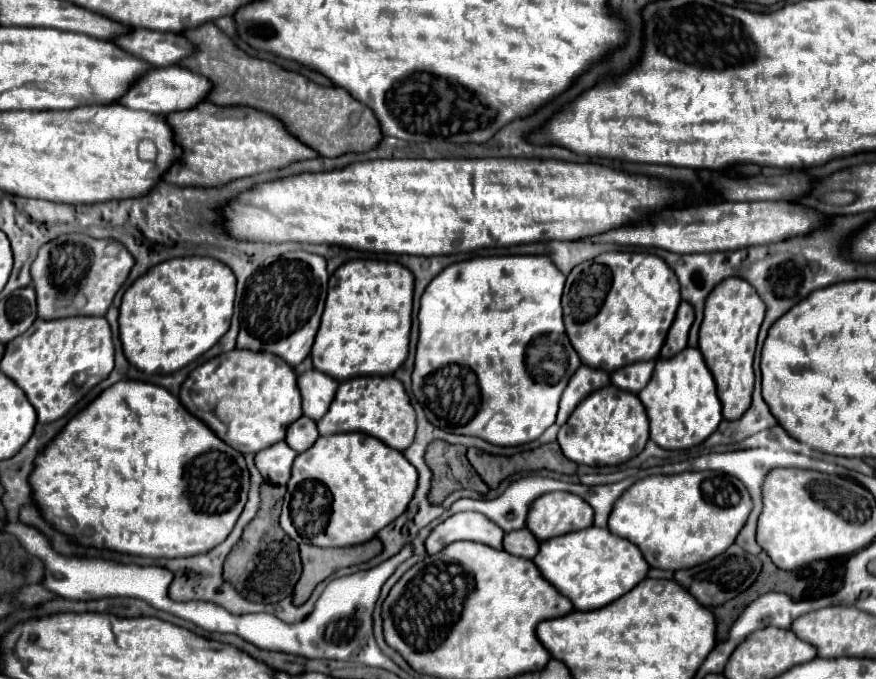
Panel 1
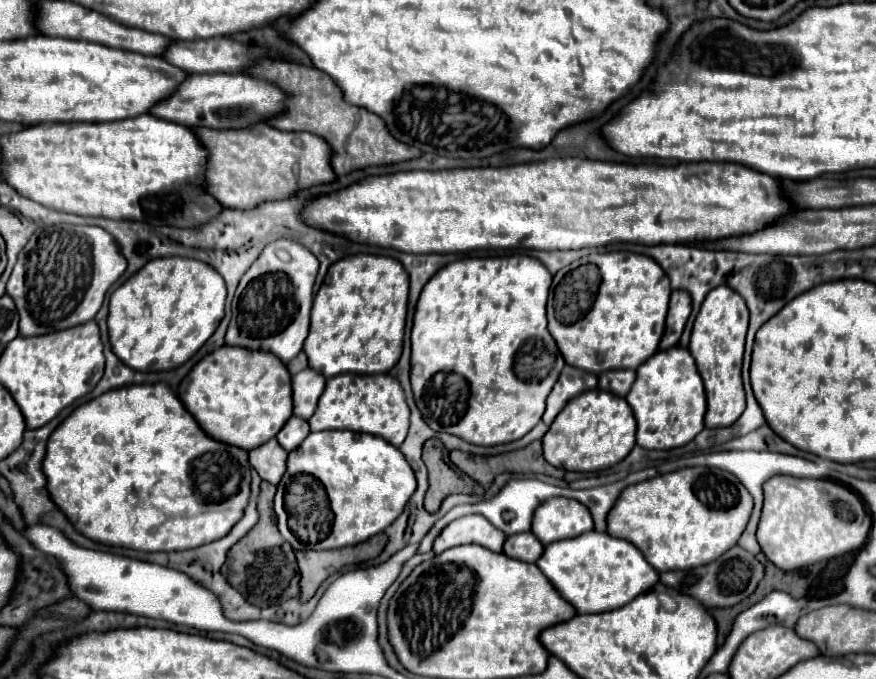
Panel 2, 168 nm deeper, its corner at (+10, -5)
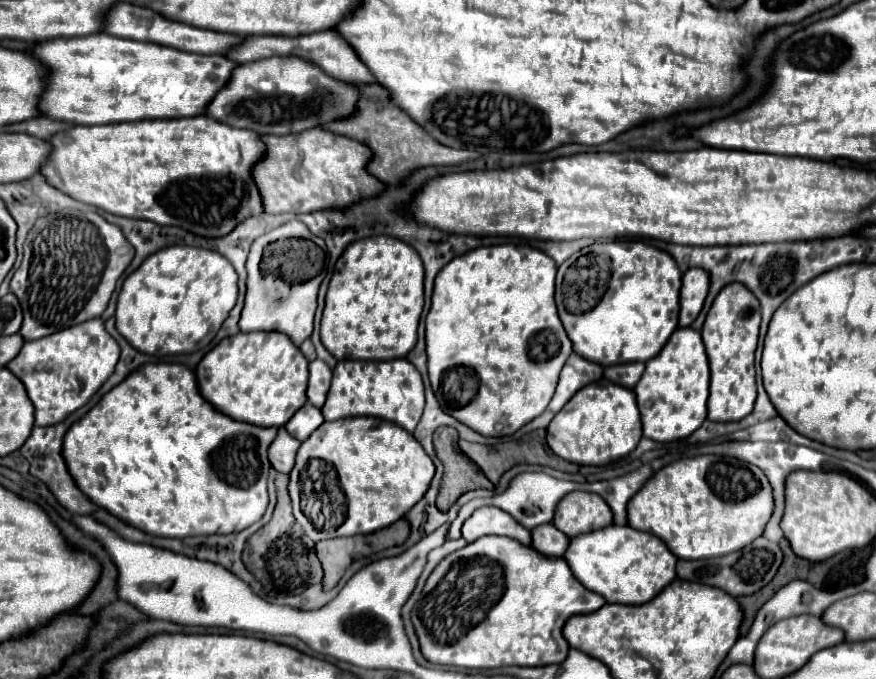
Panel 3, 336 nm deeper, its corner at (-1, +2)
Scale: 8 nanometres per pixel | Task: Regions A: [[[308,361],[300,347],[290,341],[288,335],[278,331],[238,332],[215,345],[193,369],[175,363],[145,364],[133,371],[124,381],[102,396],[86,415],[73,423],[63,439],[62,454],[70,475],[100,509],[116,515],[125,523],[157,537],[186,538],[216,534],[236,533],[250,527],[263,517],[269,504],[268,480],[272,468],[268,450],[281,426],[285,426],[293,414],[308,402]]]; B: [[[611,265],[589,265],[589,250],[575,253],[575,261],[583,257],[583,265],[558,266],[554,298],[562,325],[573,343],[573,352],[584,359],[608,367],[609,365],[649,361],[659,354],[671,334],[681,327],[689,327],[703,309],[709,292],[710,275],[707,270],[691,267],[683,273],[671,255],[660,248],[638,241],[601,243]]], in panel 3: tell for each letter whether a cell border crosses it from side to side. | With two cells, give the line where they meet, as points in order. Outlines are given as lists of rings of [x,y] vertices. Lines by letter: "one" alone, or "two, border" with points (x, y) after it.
A: two, border (194, 370), (198, 391), (215, 408), (237, 420), (278, 428)
B: two, border (683, 273), (679, 290), (678, 327)

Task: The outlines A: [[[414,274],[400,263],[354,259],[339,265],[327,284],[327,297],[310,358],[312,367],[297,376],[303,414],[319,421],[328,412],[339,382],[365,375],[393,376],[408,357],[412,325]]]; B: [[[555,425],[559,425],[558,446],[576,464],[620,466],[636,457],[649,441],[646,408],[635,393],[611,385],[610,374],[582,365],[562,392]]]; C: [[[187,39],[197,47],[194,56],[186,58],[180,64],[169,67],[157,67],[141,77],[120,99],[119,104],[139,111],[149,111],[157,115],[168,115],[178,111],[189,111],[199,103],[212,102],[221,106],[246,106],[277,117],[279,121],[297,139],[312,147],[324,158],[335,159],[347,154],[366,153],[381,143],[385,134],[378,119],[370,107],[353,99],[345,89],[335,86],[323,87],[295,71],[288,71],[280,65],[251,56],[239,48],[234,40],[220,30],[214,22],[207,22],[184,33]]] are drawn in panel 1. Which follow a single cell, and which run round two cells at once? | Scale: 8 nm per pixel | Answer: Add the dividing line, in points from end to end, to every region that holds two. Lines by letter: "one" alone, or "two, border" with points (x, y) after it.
A: two, border (312, 368), (328, 374), (339, 381)
B: two, border (610, 385), (607, 384), (586, 396), (559, 426)
C: two, border (178, 65), (198, 72), (210, 81), (212, 87), (206, 99), (207, 101)

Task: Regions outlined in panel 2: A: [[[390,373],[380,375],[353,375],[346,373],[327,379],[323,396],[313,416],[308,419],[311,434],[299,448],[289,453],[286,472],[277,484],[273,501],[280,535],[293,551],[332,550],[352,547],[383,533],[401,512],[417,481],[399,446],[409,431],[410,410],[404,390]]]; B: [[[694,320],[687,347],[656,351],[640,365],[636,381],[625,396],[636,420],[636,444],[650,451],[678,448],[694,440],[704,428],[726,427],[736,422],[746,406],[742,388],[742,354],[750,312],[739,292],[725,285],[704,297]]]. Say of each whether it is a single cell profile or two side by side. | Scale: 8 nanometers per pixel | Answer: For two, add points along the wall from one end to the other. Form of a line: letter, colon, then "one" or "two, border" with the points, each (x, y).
A: two, border (311, 432), (325, 429), (362, 431), (378, 435), (398, 448)
B: two, border (687, 348), (703, 383), (706, 404), (704, 414), (705, 427)

